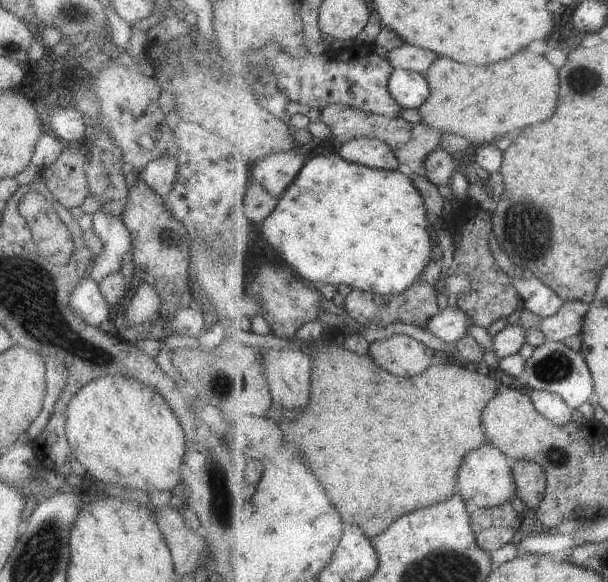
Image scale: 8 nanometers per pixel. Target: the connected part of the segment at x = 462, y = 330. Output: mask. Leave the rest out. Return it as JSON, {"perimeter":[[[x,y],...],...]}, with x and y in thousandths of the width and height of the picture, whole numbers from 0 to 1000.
{"perimeter":[[[735,526],[732,531],[725,533],[719,543],[712,543],[712,546],[706,550],[706,557],[702,557],[702,560],[694,564],[732,589],[743,591],[752,589],[753,584],[758,584],[763,577],[771,576],[771,564],[775,564],[775,560],[781,558],[775,557],[775,546],[771,546],[771,543],[752,527]]]}

